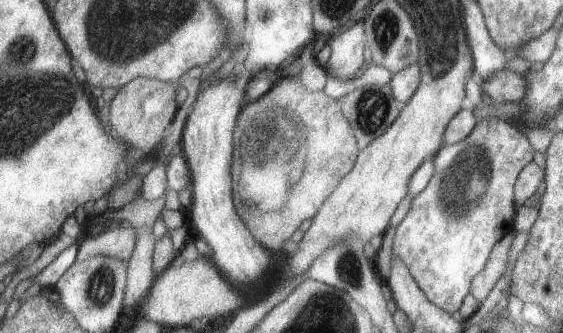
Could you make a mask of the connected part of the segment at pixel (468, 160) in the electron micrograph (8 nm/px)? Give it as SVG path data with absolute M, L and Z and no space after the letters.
M477 120L474 130L472 130L464 140L451 145L443 145L432 159L435 166L434 174L432 175L432 178L430 178L430 182L422 189L422 192L419 192L413 198L410 212L408 212L404 217L404 220L400 222L400 226L396 227L396 234L393 240L393 253L402 258L404 264L408 266L412 278L418 283L422 292L424 292L428 300L430 300L432 304L436 304L438 308L446 310L446 312L449 312L450 314L459 311L464 302L464 298L466 298L468 294L471 294L472 279L476 274L484 270L484 266L486 266L486 263L490 258L490 252L492 251L492 248L494 248L496 242L500 242L500 240L509 232L514 232L513 222L516 209L514 204L514 193L516 179L520 172L522 172L522 169L529 162L533 161L533 156L534 152L532 145L517 124L502 120Z

